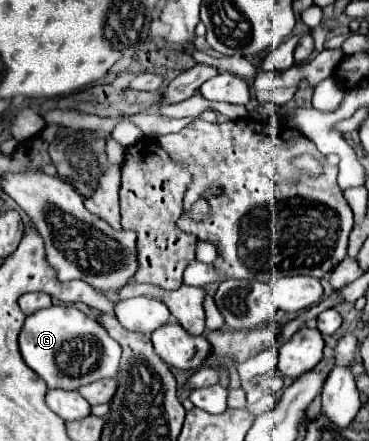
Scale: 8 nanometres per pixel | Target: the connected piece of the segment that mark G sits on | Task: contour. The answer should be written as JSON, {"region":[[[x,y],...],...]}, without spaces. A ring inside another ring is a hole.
{"region":[[[52,305],[26,317],[26,323],[20,333],[20,351],[26,365],[46,381],[48,389],[68,389],[68,391],[76,391],[78,387],[88,385],[92,381],[118,377],[122,355],[122,347],[108,335],[108,331],[94,317],[86,315],[74,305]]]}

